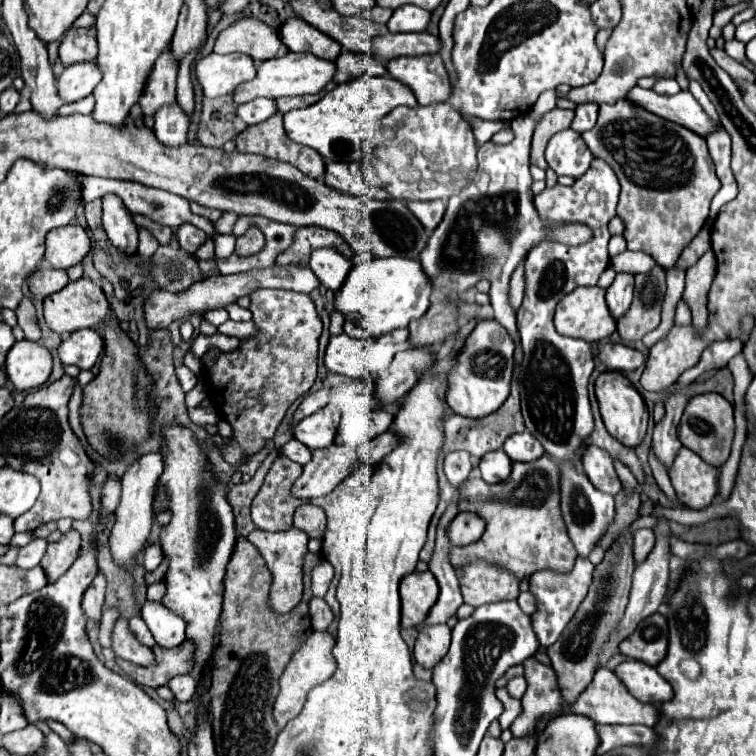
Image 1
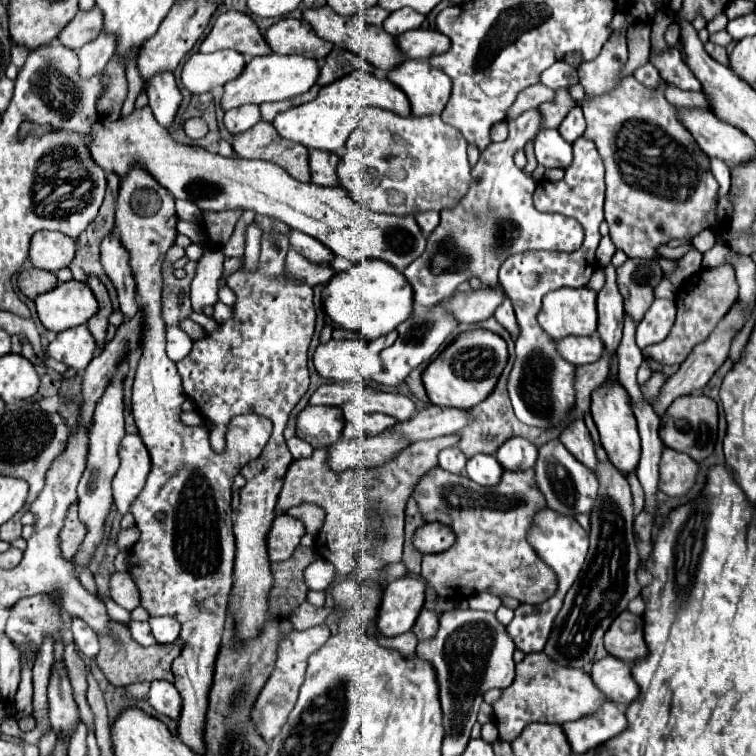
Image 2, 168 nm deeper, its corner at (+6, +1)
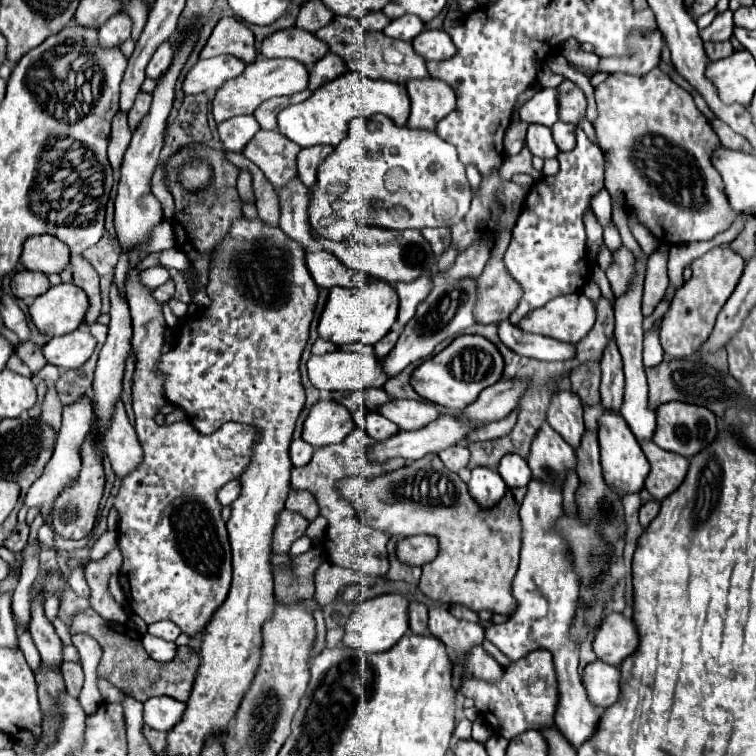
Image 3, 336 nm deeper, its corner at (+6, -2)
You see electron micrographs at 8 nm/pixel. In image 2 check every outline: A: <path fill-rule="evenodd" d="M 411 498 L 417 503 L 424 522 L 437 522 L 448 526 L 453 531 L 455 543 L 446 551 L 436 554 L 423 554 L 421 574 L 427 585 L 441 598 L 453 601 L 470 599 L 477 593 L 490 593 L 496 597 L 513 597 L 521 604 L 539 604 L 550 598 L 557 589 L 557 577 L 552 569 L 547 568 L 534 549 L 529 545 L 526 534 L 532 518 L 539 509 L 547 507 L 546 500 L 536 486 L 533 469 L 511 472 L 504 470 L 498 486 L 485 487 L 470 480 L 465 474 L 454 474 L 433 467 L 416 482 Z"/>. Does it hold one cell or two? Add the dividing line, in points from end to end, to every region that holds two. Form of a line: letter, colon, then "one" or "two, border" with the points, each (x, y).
A: one

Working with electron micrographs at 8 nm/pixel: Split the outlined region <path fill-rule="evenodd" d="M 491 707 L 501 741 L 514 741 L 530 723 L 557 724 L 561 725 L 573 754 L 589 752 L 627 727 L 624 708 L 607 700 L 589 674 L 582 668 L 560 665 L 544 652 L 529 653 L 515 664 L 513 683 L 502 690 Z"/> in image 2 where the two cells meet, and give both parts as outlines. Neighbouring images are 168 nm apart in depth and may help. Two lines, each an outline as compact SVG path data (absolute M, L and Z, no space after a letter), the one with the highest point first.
M534 652L515 664L513 683L502 690L500 698L491 707L500 740L512 742L530 723L562 725L594 714L606 700L582 668L565 667L544 652Z
M606 700L594 714L566 721L561 727L573 754L582 754L622 733L627 727L627 720L624 708Z

